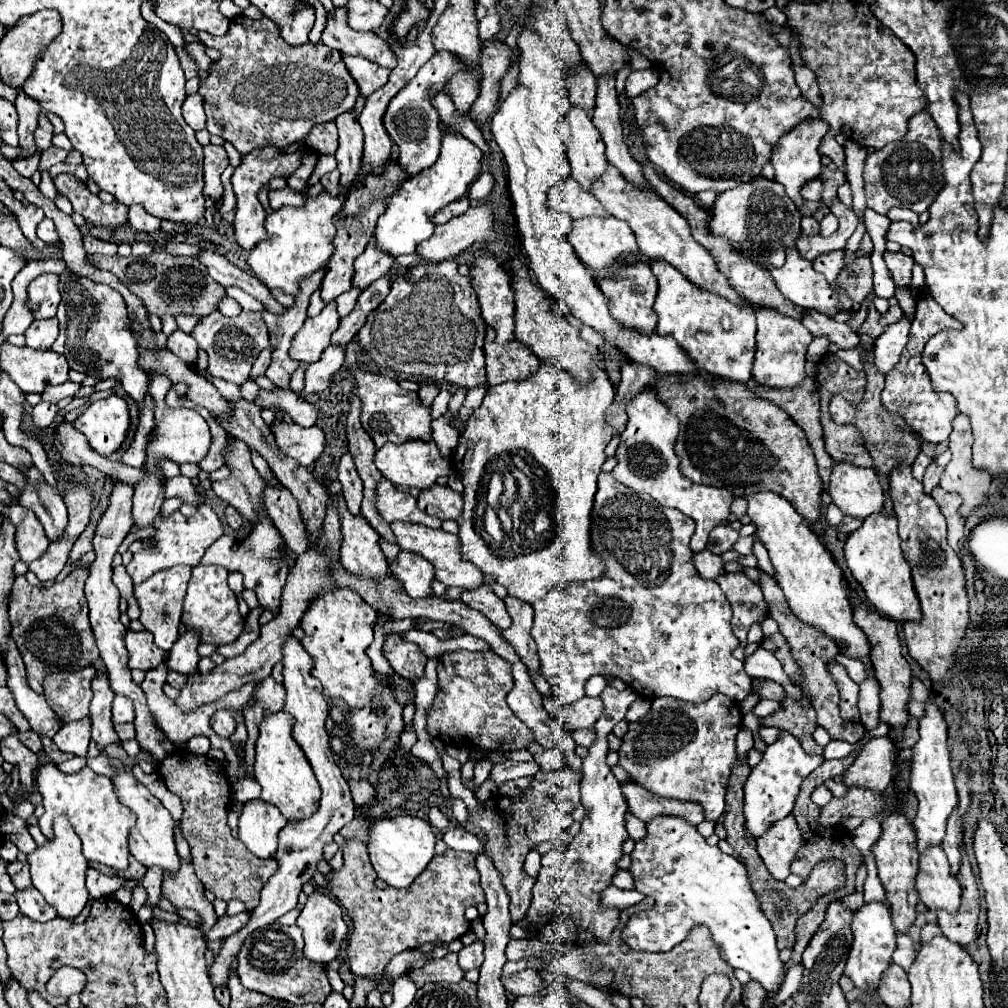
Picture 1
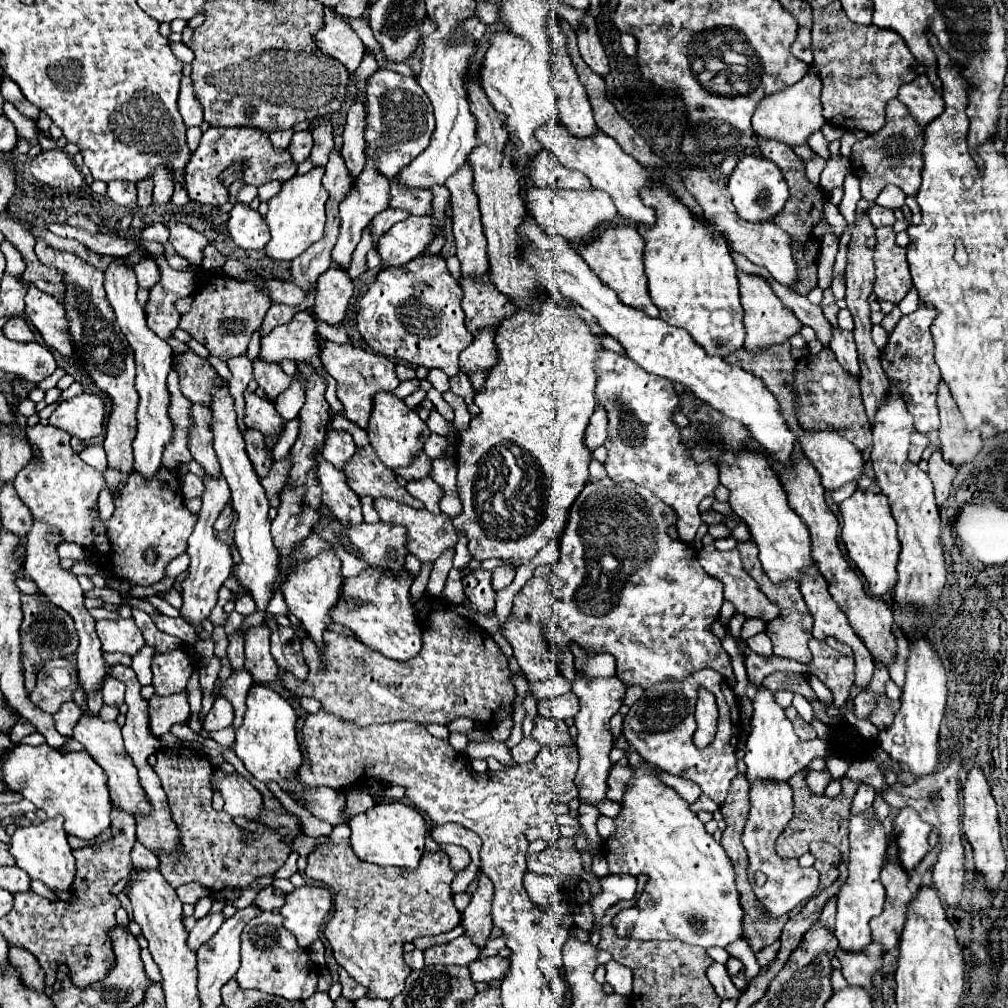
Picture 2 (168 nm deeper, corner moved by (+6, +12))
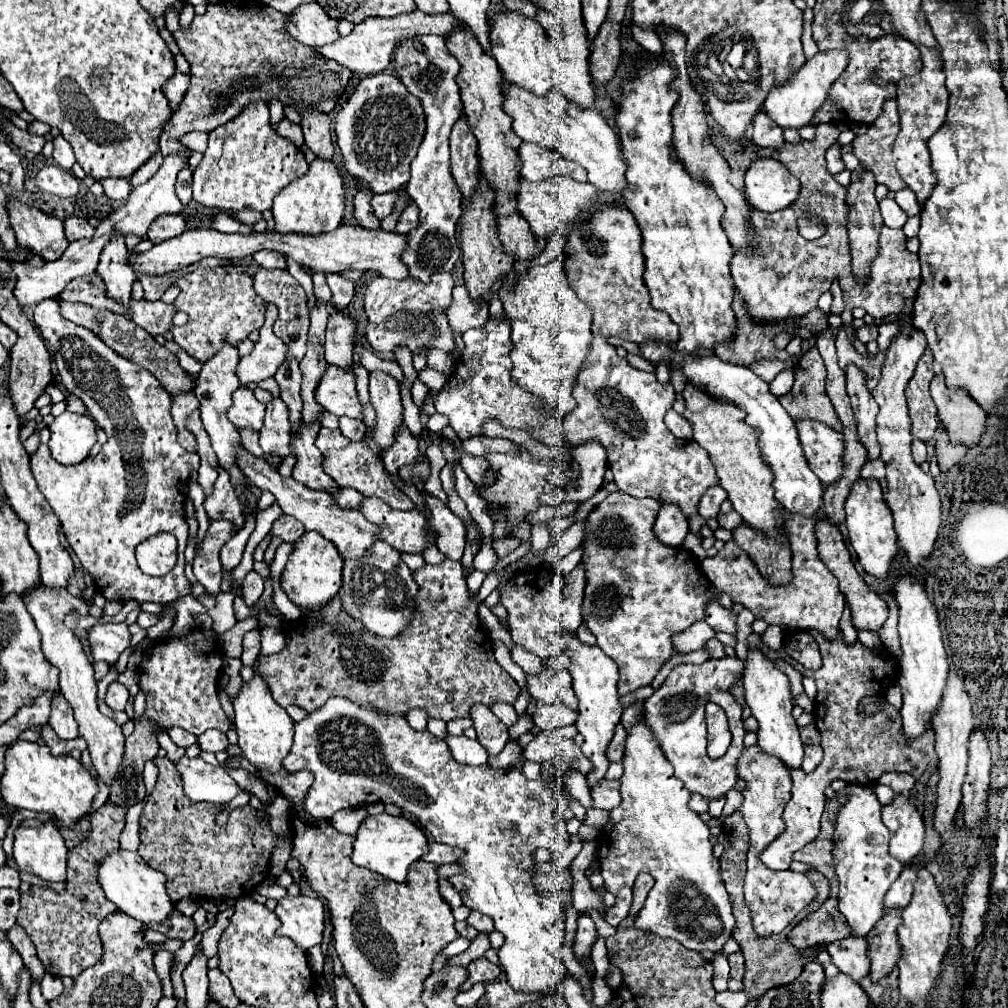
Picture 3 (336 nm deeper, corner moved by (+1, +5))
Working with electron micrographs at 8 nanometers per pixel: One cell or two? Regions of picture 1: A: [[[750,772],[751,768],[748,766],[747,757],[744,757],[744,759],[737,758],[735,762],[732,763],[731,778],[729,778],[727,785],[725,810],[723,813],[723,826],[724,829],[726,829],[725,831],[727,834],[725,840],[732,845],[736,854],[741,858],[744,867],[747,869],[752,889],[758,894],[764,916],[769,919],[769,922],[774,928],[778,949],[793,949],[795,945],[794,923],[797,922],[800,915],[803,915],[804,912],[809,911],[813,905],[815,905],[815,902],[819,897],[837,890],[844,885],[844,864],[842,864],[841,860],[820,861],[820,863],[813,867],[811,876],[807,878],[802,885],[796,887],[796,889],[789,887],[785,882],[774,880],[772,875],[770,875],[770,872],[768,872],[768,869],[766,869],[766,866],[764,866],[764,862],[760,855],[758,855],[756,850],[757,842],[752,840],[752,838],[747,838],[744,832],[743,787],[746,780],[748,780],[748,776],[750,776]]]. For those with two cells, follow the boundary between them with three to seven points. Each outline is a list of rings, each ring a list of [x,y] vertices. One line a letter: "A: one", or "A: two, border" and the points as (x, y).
A: one

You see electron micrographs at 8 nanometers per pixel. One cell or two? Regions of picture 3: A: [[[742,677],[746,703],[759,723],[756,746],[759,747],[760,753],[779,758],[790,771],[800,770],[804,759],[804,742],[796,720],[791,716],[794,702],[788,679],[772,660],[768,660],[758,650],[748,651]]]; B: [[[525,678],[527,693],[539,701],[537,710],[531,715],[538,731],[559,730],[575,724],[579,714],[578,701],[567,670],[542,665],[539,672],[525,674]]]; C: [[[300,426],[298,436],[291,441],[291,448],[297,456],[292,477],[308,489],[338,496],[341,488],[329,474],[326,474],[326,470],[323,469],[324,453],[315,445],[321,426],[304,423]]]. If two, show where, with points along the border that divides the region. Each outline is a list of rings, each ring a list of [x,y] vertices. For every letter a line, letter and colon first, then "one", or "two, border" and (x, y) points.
A: one
B: two, border (539, 702), (562, 703), (577, 710)
C: one

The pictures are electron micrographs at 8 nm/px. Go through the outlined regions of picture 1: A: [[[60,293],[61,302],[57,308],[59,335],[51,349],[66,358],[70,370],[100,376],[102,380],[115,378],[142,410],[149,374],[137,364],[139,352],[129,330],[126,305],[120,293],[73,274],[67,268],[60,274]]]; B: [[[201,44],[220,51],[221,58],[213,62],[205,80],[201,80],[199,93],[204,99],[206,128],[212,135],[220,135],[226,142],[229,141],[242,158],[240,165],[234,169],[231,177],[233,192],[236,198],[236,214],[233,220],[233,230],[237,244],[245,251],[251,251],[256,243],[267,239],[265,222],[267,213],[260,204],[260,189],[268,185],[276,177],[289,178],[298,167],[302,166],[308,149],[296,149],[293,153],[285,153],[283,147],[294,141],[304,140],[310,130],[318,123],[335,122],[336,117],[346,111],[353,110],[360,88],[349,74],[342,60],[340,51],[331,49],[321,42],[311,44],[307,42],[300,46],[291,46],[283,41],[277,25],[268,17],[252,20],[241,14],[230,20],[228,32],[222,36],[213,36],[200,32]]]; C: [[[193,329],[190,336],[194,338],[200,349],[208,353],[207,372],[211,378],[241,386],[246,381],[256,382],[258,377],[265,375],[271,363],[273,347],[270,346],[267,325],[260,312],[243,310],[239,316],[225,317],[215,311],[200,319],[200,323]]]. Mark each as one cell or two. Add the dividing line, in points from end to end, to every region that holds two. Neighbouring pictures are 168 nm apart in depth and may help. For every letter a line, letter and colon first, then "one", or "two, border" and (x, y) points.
A: one
B: two, border (281, 148), (275, 145), (264, 145), (242, 155)
C: two, border (269, 346), (253, 362), (247, 380)

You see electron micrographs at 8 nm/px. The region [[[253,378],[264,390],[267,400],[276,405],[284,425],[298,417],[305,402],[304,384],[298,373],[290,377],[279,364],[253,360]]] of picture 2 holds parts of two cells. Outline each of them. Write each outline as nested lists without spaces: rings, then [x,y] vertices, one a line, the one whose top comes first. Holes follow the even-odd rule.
[[[253,360],[253,378],[262,387],[267,400],[273,402],[290,387],[293,377],[288,376],[279,364]]]
[[[299,374],[293,376],[293,381],[290,387],[286,388],[286,391],[280,394],[280,396],[273,401],[276,405],[276,412],[282,418],[282,423],[286,425],[288,421],[296,419],[298,412],[302,409],[305,402],[304,396],[304,384],[302,384]]]

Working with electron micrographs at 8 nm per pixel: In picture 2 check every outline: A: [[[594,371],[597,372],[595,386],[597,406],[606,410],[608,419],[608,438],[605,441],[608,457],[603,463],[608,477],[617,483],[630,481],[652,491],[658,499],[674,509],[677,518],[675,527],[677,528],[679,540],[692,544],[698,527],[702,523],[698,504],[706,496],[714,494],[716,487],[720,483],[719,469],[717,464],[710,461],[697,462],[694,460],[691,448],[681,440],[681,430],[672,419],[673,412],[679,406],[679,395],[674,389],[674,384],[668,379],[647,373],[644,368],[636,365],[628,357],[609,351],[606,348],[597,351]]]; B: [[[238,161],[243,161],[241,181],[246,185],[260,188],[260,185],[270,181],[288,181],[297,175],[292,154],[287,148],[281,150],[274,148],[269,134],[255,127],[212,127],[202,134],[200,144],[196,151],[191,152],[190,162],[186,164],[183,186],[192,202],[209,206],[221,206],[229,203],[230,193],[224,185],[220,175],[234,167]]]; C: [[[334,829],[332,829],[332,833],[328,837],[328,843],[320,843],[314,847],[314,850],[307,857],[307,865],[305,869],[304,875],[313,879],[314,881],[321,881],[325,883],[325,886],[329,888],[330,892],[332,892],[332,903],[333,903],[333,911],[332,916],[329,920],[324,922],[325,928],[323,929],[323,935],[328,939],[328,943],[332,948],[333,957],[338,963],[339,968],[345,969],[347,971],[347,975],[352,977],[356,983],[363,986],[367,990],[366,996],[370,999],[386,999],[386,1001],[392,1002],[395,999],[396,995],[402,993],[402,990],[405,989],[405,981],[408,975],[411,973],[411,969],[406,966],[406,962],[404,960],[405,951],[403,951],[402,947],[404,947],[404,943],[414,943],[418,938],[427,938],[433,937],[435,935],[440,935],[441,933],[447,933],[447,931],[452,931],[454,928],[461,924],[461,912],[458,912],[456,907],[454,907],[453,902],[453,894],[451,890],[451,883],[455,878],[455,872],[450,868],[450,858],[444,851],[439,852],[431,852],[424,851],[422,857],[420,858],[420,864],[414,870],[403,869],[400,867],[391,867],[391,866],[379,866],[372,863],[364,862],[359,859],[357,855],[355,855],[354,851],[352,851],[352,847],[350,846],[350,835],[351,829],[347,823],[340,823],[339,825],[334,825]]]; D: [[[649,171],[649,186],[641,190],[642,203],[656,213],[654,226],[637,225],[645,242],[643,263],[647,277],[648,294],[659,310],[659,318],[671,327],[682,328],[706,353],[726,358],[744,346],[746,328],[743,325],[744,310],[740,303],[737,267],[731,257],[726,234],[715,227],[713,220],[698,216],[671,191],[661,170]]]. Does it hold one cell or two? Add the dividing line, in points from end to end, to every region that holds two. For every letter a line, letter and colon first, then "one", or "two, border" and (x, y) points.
A: one
B: one
C: one
D: one

